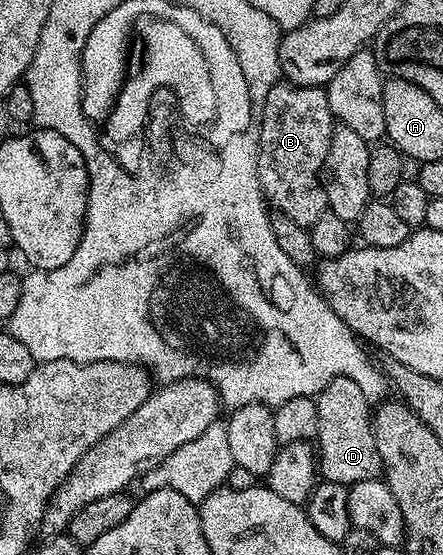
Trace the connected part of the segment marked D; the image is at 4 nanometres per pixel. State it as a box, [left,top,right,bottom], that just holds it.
[317,377,383,486]

